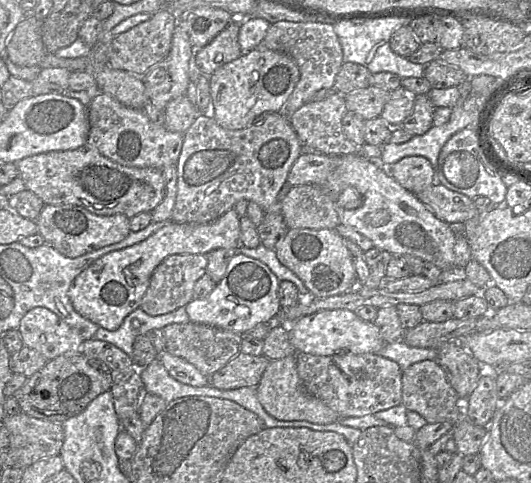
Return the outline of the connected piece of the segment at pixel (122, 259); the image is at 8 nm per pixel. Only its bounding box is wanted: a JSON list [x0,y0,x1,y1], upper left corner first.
[68,209,240,330]

